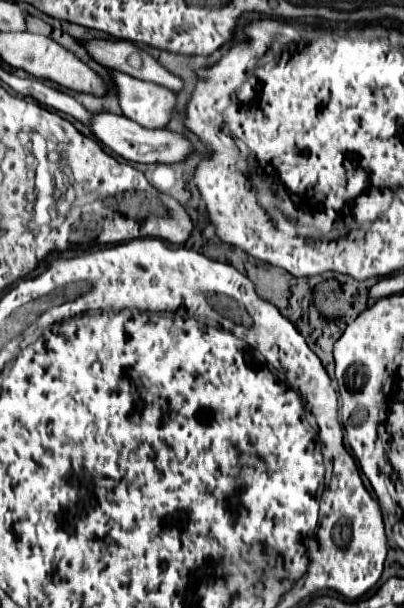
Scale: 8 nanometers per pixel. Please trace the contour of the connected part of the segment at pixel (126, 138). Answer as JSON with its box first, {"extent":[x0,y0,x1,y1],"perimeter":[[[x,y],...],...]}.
{"extent":[87,113,191,163],"perimeter":[[[93,113],[87,127],[105,147],[115,151],[123,159],[135,163],[177,163],[187,157],[187,151],[191,147],[187,139],[183,139],[177,133],[171,133],[167,129],[143,129],[131,119],[113,113]]]}

